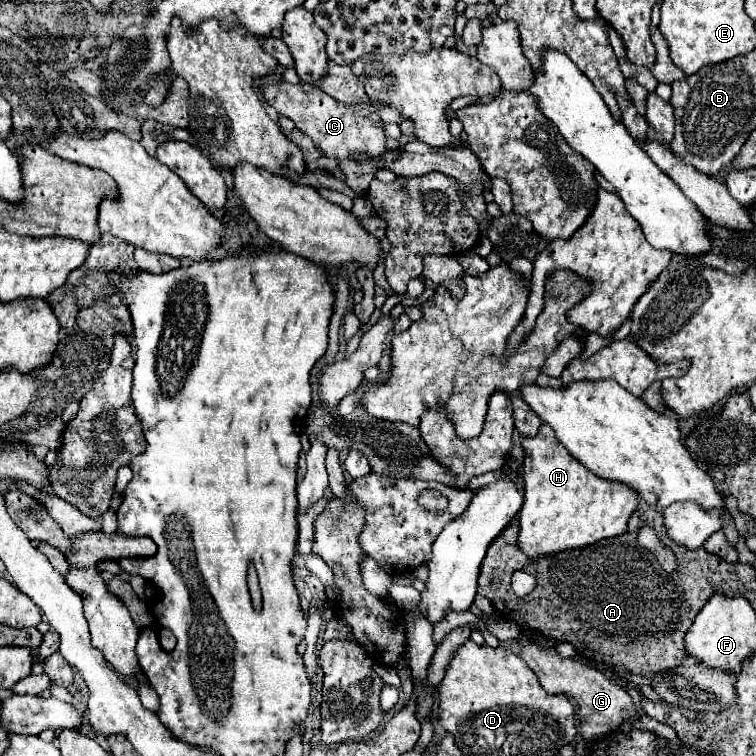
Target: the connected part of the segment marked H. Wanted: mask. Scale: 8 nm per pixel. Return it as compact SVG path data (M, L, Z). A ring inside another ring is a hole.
M541 424L537 436L523 440L525 502L519 512L519 544L529 558L581 548L627 530L627 520L639 504L639 494L623 482L595 476L555 438L549 424Z

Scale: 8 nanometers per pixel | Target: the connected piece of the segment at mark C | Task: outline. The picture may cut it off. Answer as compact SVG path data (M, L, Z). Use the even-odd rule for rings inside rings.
M285 80L273 84L273 94L263 94L265 100L281 114L295 122L295 126L307 134L315 146L319 146L329 158L343 160L351 152L361 152L367 156L377 156L385 152L383 120L377 112L361 116L351 106L335 102L329 94L319 90L317 84L289 84Z

